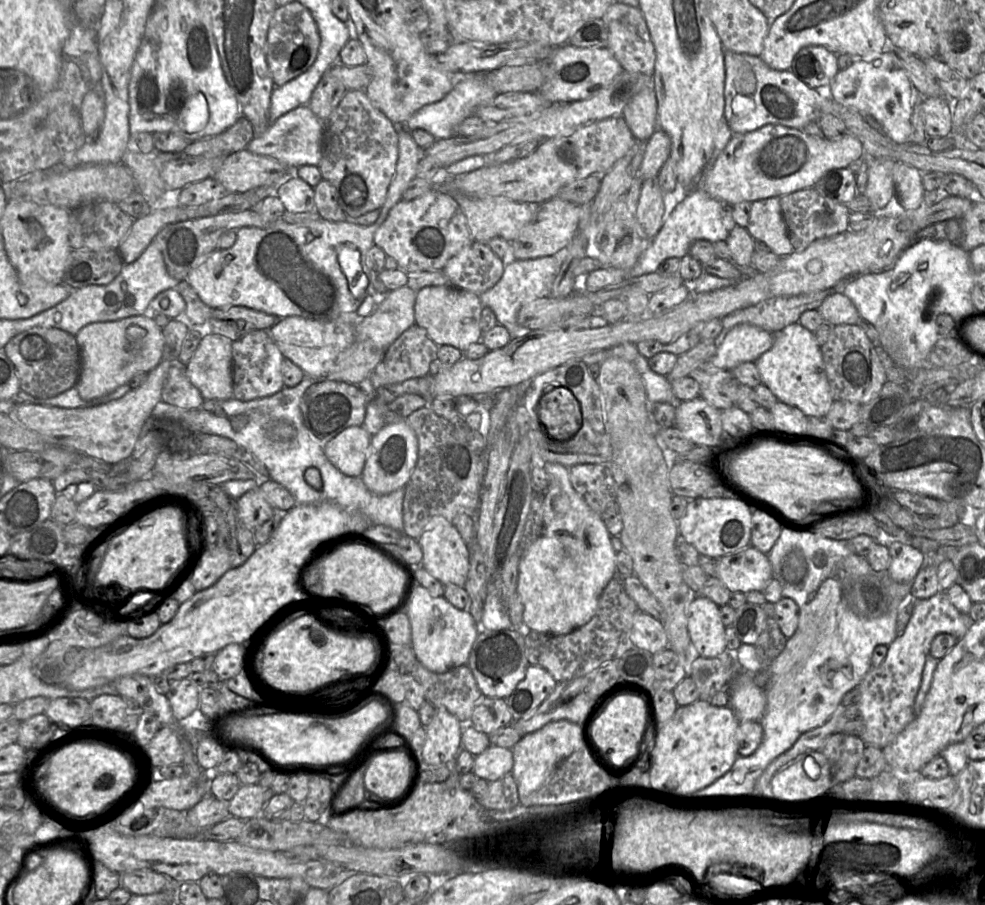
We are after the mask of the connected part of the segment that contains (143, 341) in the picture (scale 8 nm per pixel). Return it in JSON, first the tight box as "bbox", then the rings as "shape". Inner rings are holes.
{"bbox":[75,314,165,402],"shape":[[[153,314],[131,316],[117,321],[95,322],[83,327],[75,335],[81,355],[81,369],[76,388],[86,402],[95,400],[113,392],[128,383],[137,373],[150,372],[164,359],[165,339],[163,329],[154,321]]]}

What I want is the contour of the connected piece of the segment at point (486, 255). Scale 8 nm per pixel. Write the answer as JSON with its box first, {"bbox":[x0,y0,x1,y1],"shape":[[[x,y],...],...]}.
{"bbox":[441,239,506,295],"shape":[[[472,239],[462,250],[450,258],[441,270],[448,279],[447,285],[481,295],[492,288],[502,277],[506,261],[499,258],[487,243]]]}

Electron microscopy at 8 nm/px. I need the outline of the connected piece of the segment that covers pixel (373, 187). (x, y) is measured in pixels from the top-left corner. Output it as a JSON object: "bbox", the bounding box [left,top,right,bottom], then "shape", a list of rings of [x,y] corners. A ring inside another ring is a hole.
{"bbox":[319,90,398,219],"shape":[[[348,90],[326,122],[319,169],[322,179],[335,187],[339,205],[349,219],[383,206],[398,161],[398,127],[373,106],[364,90]]]}

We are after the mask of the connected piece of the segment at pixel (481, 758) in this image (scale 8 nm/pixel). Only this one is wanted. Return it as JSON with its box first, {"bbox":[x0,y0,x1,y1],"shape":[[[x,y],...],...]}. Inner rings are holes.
{"bbox":[471,745,513,782],"shape":[[[490,745],[483,753],[475,756],[471,772],[481,779],[492,782],[511,773],[513,764],[512,749]]]}

